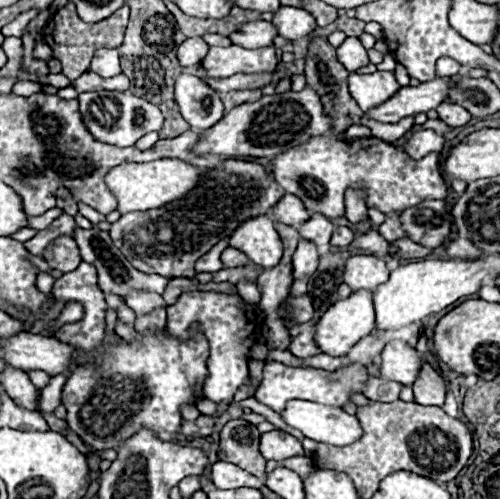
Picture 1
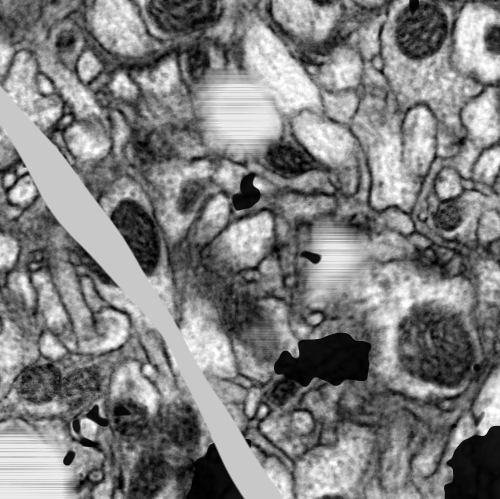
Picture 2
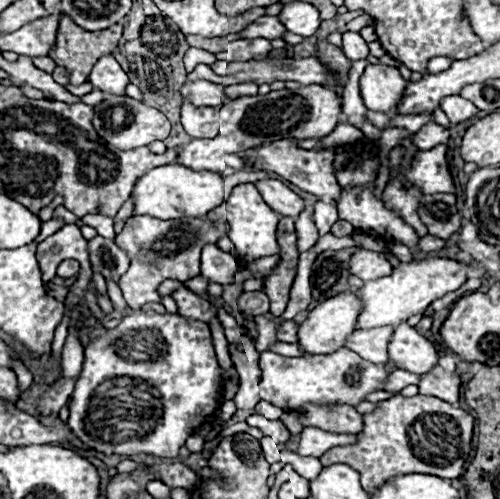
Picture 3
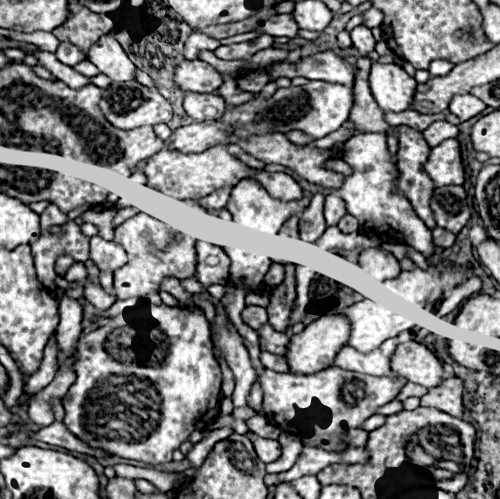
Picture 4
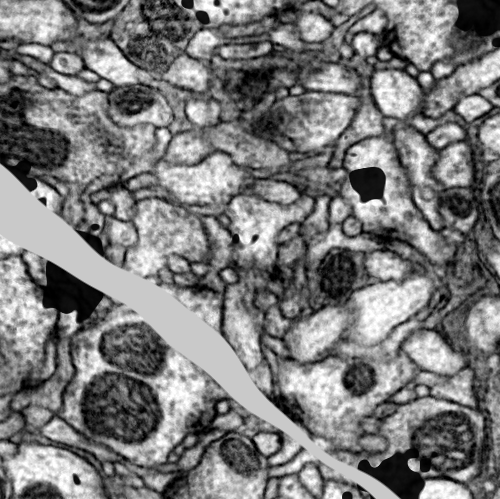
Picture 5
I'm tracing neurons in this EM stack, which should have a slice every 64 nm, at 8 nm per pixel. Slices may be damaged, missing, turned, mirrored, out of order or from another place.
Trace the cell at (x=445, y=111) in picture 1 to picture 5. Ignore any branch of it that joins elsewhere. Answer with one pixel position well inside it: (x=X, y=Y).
(x=471, y=109)

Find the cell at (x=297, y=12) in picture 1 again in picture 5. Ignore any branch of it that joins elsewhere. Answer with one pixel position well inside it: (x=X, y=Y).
(x=314, y=28)

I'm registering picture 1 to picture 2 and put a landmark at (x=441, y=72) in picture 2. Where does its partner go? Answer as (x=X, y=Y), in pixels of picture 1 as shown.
(x=390, y=461)

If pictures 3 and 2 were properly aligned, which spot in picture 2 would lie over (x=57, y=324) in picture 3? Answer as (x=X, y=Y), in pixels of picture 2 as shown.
(x=358, y=423)

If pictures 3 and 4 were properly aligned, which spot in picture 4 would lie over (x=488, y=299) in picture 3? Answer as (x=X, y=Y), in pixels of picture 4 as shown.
(x=492, y=298)

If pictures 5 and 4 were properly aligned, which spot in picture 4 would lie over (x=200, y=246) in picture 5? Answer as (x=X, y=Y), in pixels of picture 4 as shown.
(x=190, y=262)

